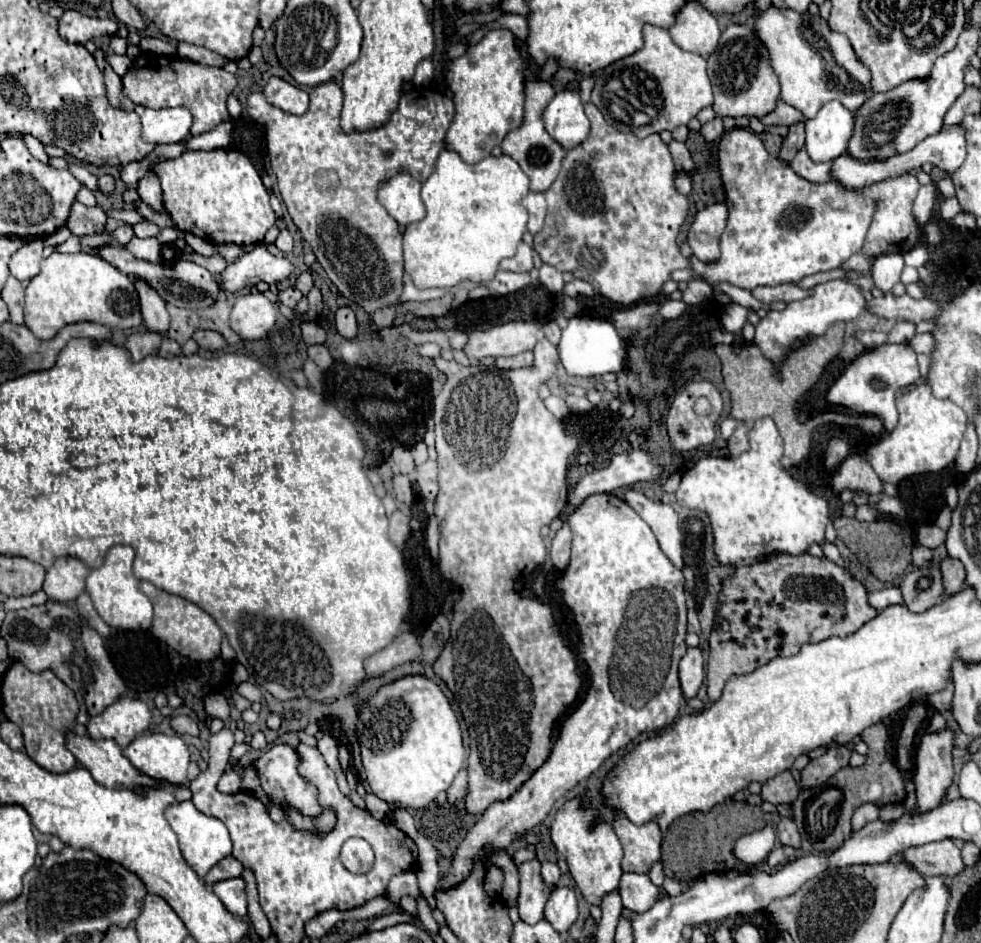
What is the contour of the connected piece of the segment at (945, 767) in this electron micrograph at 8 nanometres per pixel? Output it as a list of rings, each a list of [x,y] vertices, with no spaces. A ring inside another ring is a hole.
[[[941,730],[937,734],[925,734],[919,750],[917,760],[919,768],[915,768],[915,812],[923,814],[937,808],[953,782],[953,732]]]

